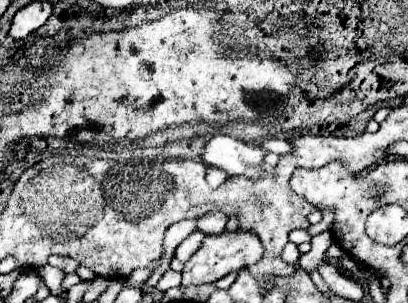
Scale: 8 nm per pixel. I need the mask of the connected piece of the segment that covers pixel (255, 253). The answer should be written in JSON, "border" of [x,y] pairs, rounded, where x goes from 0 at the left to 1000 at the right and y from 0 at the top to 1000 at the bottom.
{"border":[[[544,762],[539,776],[500,776],[490,822],[451,868],[446,894],[446,947],[490,941],[490,934],[525,934],[559,901],[578,901],[598,881],[613,881],[642,855],[647,815],[623,762]]]}

